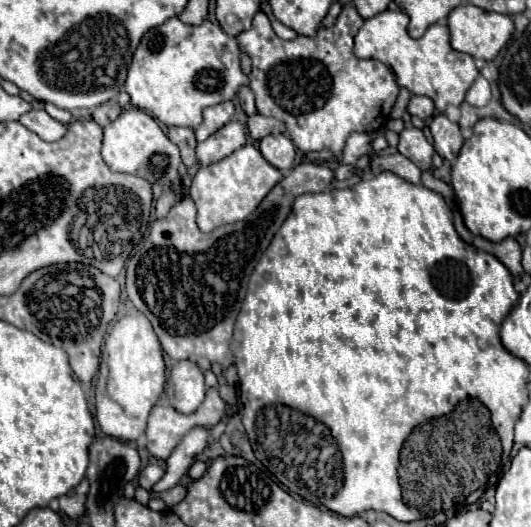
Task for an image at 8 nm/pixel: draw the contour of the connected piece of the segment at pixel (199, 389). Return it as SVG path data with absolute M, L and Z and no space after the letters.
M190 360L176 362L172 366L170 380L166 384L166 394L168 394L170 404L180 414L196 412L206 394L202 370Z

